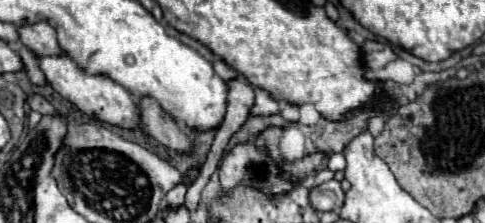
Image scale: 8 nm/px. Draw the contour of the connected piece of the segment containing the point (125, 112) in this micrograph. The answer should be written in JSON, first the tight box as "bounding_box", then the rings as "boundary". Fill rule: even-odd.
{"bounding_box":[37,53,139,127],"boundary":[[[67,53],[63,55],[37,55],[39,67],[45,73],[49,85],[67,101],[71,101],[75,107],[79,107],[89,117],[95,117],[99,121],[119,125],[119,127],[139,127],[139,115],[135,101],[131,99],[131,93],[123,89],[119,83],[111,81],[105,75],[89,75],[85,73]]]}

